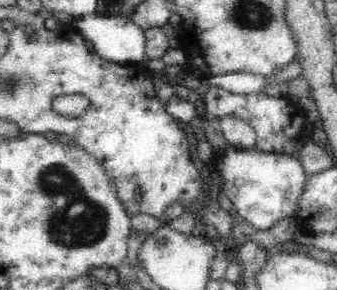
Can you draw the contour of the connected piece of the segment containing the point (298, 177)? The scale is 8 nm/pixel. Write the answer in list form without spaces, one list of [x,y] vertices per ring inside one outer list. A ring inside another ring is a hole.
[[[231,145],[217,157],[213,157],[209,170],[219,171],[224,179],[223,193],[232,204],[238,215],[252,223],[256,229],[270,229],[274,223],[278,223],[286,217],[295,217],[299,210],[301,195],[307,184],[308,174],[304,170],[302,162],[293,155],[286,153],[266,153],[258,149],[234,149]]]

